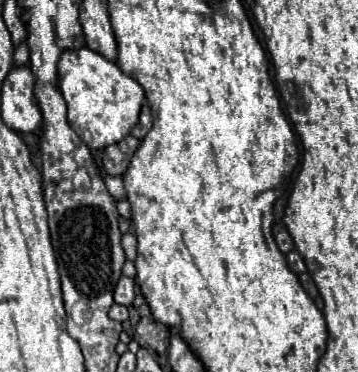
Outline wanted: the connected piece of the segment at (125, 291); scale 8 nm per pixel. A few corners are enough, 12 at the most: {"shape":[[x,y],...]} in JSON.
{"shape":[[121,276],[115,302],[131,306],[135,298],[133,278]]}

